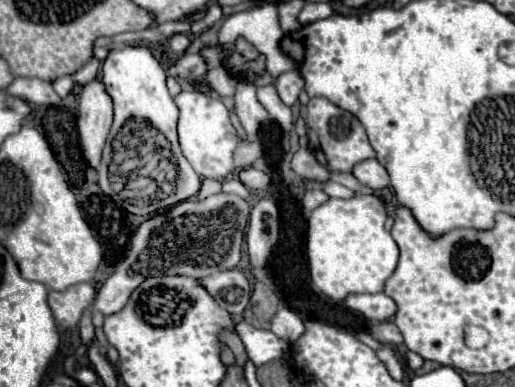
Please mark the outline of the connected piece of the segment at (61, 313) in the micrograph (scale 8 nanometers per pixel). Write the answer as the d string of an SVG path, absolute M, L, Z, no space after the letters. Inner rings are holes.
M84 282L68 288L66 292L52 290L48 294L48 304L52 308L56 322L62 328L74 328L80 322L82 312L94 302L94 298L96 298L96 288Z

